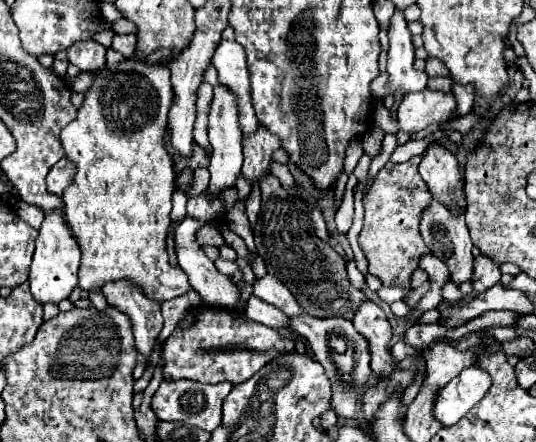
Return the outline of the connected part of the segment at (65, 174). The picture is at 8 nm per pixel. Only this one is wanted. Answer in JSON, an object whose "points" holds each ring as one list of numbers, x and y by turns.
{"points":[[60,159,48,173,46,177,46,183,48,183,48,191,62,197,64,189,72,183,72,177,74,177,74,165,66,159]]}

